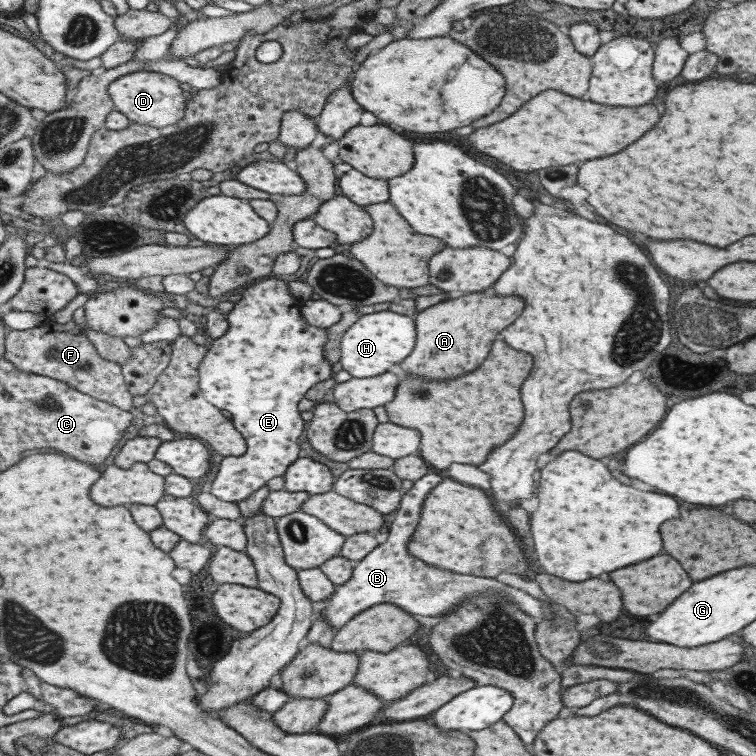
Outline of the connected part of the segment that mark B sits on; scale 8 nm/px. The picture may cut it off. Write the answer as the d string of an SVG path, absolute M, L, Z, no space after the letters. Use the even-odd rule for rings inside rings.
M425 473L421 478L413 481L413 485L405 491L405 494L402 494L401 502L392 515L393 520L389 524L385 542L378 544L368 555L354 562L349 579L341 585L335 586L335 591L328 598L313 605L315 616L318 613L318 616L324 619L333 631L343 627L351 618L363 613L363 610L371 609L379 604L391 604L411 616L441 617L451 613L464 601L474 598L477 594L483 594L483 592L497 594L497 596L506 595L506 600L512 603L516 610L529 616L535 622L539 618L554 618L554 610L549 608L549 604L545 600L534 598L517 588L501 584L494 578L452 573L433 565L427 565L407 554L407 541L419 521L419 511L421 511L419 508L423 505L421 502L423 502L423 498L427 497L425 494L435 487L435 484L439 484L442 478L443 476L436 473Z

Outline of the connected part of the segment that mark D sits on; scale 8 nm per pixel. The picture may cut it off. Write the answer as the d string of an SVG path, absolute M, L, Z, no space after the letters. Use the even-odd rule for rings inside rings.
M139 70L124 74L107 85L106 94L114 106L114 110L107 113L104 121L104 128L107 130L122 130L129 123L163 128L178 122L185 114L187 95L174 78L158 72Z

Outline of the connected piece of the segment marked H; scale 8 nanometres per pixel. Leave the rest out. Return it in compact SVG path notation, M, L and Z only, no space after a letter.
M385 309L362 314L341 336L339 364L352 377L367 378L387 371L391 364L399 363L413 348L416 334L413 316L402 315Z

